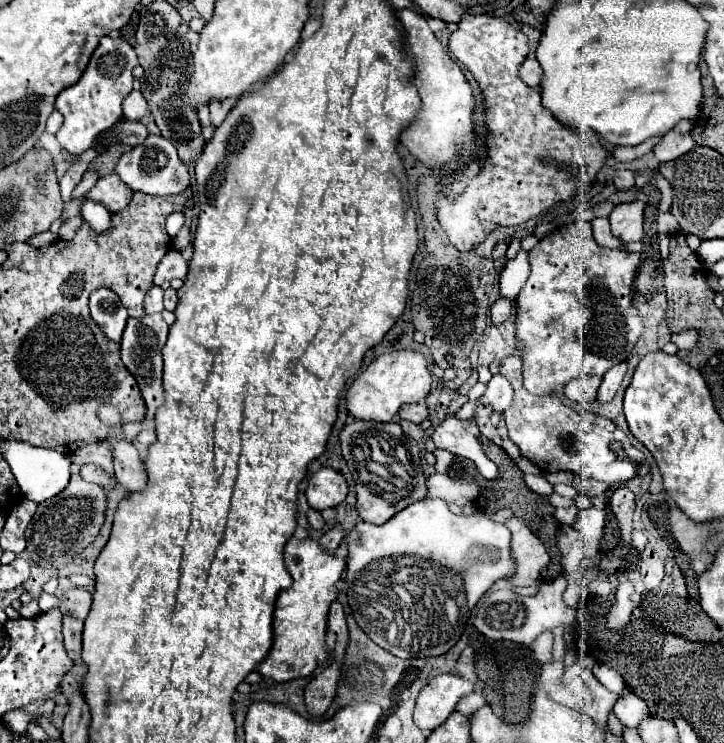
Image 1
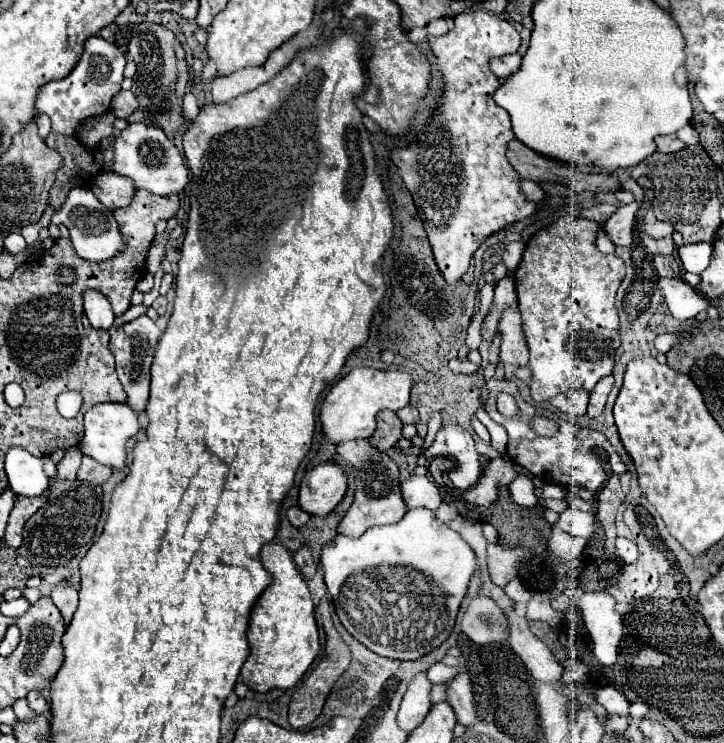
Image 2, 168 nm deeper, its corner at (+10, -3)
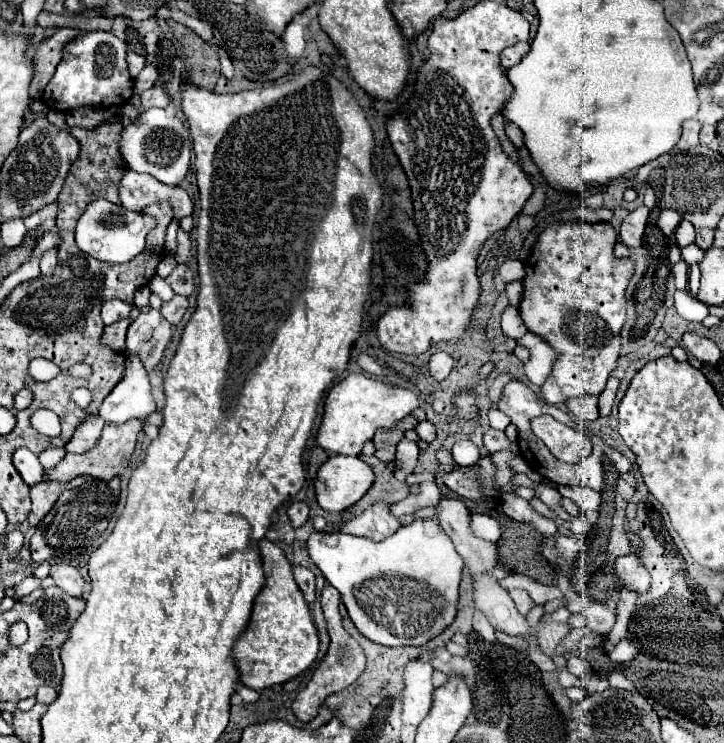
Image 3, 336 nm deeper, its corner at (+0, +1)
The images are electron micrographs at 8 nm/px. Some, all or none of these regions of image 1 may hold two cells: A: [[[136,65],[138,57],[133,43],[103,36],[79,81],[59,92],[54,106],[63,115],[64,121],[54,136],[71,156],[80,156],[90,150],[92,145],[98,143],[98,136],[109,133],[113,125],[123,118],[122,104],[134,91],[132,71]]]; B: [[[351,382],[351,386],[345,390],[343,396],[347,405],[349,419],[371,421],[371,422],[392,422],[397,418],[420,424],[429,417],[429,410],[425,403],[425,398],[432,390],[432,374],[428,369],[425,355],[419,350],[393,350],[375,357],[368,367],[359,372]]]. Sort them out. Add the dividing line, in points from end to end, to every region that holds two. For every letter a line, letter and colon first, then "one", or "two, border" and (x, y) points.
A: one
B: two, border (424, 401), (405, 403), (398, 410), (397, 417)

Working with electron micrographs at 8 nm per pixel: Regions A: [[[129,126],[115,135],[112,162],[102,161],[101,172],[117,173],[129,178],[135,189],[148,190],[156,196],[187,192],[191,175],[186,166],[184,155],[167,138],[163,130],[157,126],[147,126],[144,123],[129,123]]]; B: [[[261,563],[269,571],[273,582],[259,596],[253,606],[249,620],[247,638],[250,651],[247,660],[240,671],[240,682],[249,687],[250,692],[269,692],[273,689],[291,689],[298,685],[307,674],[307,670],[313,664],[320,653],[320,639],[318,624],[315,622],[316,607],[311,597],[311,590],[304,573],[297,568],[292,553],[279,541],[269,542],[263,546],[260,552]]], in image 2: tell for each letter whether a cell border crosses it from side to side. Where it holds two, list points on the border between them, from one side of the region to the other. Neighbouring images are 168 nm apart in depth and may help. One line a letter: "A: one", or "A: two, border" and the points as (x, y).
A: one
B: one

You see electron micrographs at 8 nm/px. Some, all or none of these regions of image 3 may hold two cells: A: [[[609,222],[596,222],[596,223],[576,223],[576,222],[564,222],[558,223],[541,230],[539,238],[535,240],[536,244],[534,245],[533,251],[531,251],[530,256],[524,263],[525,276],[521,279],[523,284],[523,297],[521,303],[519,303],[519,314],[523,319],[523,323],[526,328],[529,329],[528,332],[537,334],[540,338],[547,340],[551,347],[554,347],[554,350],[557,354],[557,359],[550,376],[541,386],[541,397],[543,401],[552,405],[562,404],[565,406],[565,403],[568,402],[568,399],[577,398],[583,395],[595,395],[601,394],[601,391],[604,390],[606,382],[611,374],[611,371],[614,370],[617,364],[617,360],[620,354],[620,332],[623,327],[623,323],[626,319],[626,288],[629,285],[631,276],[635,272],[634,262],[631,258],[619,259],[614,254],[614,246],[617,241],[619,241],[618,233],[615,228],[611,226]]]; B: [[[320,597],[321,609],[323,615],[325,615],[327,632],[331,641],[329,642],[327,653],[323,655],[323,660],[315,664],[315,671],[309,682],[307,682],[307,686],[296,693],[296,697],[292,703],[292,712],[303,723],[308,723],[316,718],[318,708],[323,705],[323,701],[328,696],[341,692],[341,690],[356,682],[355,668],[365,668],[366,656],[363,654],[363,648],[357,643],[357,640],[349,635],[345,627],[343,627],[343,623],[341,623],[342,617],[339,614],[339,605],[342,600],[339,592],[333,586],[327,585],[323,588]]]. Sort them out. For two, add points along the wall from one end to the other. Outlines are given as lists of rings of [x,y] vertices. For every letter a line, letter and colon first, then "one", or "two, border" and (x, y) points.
A: one
B: one

